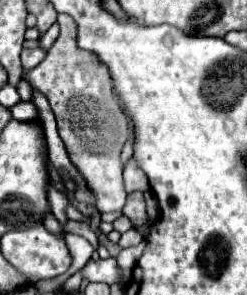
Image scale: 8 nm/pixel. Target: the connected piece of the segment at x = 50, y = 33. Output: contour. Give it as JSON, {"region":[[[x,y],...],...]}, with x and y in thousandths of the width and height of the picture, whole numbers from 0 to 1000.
{"region":[[[215,81],[174,122],[166,122],[166,136],[158,136],[158,163],[174,163],[174,169],[198,169],[206,156],[215,156],[215,142],[223,142],[223,129],[231,129],[231,115],[239,115],[239,95]]]}

